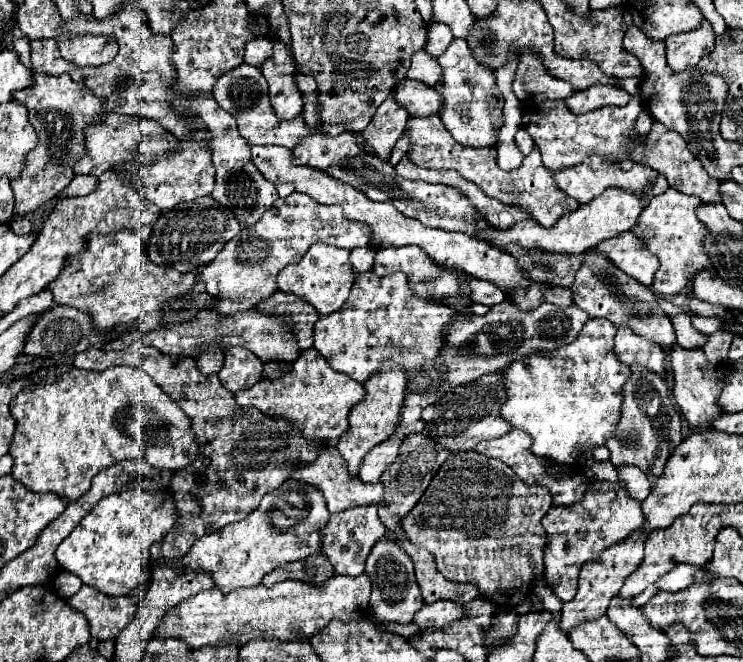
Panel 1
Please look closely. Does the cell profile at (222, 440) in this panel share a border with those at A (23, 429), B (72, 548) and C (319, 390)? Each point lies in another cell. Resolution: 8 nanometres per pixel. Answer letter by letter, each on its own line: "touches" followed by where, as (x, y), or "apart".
A: touches (162, 391)
B: touches (170, 528)
C: touches (285, 422)

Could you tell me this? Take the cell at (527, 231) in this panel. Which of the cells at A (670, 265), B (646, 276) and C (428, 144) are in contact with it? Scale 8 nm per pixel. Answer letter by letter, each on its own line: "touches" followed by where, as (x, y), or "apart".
A: touches (647, 205)
B: touches (607, 239)
C: touches (557, 221)

